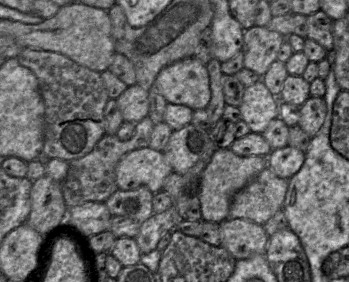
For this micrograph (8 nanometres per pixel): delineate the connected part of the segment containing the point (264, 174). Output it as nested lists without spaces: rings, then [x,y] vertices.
[[[264,168],[232,198],[228,219],[243,218],[264,225],[282,209],[288,180]]]

